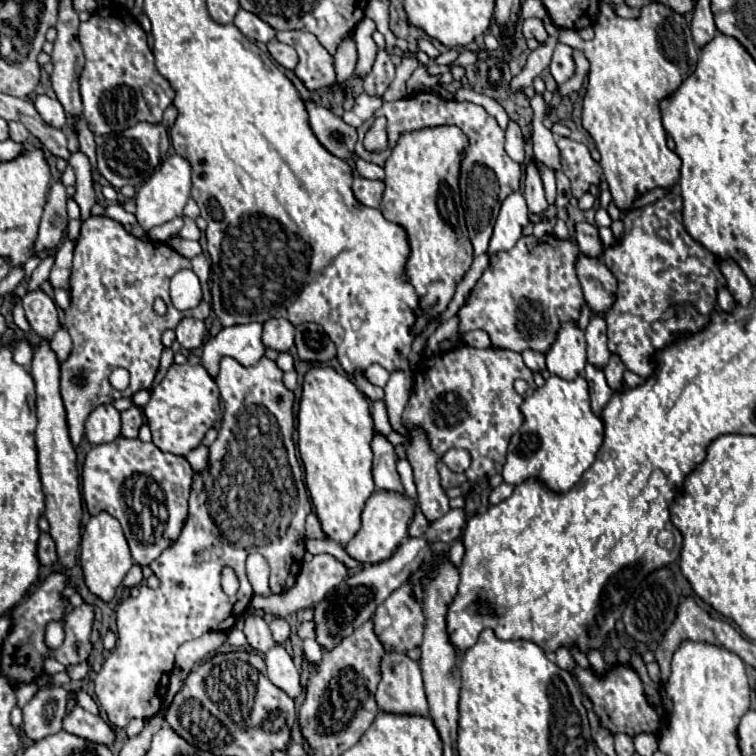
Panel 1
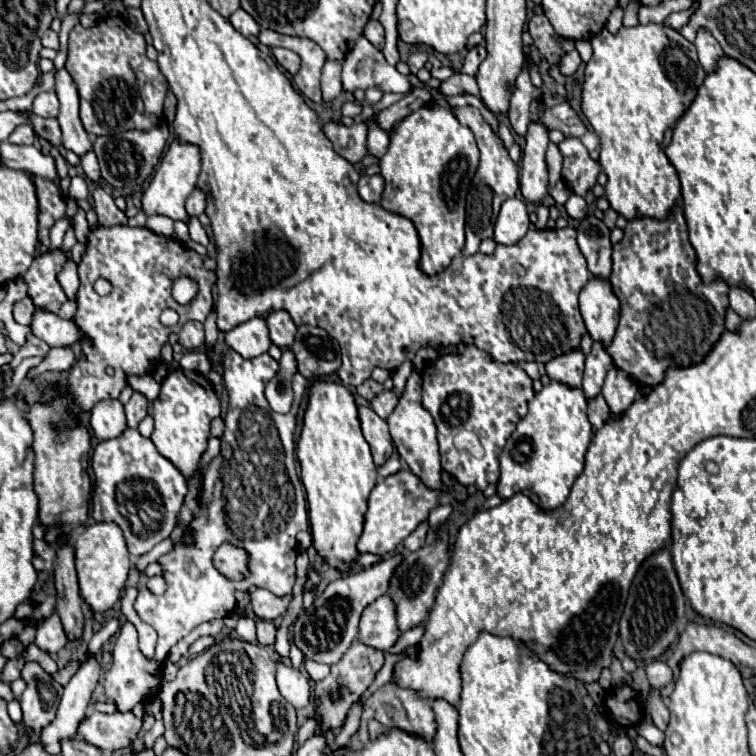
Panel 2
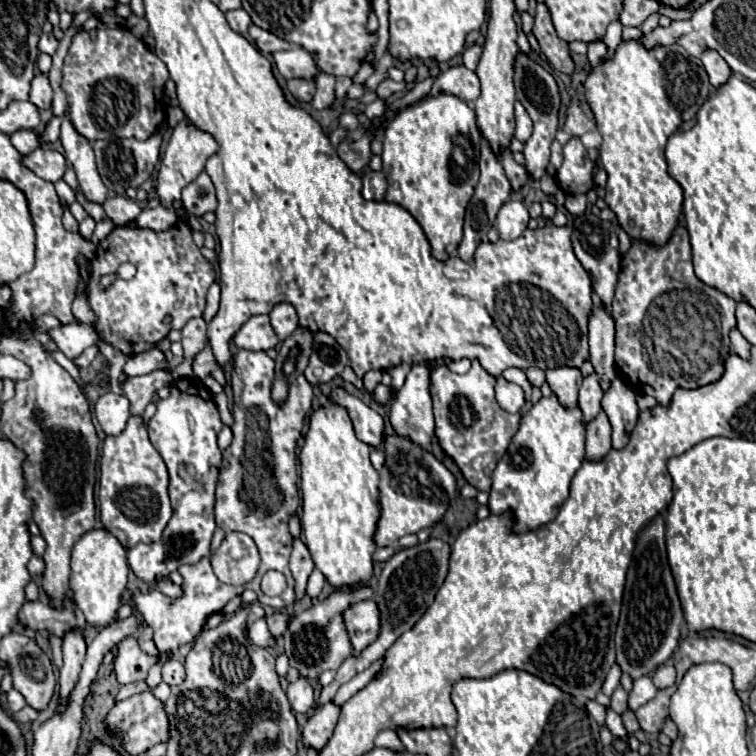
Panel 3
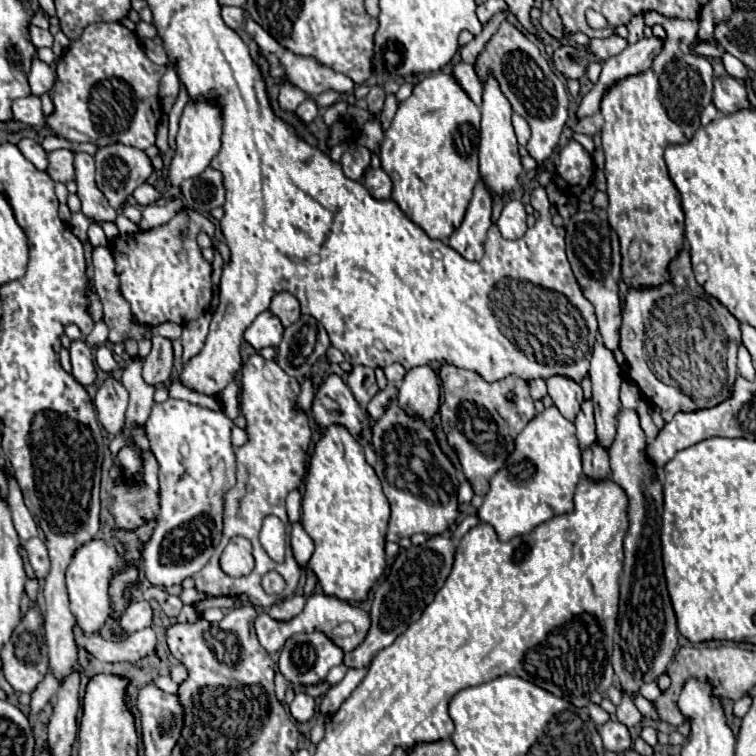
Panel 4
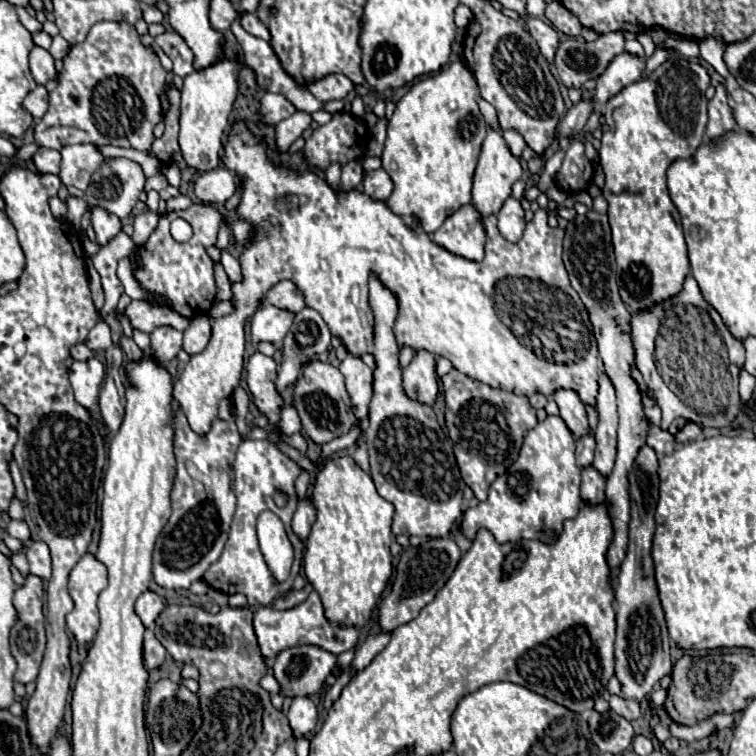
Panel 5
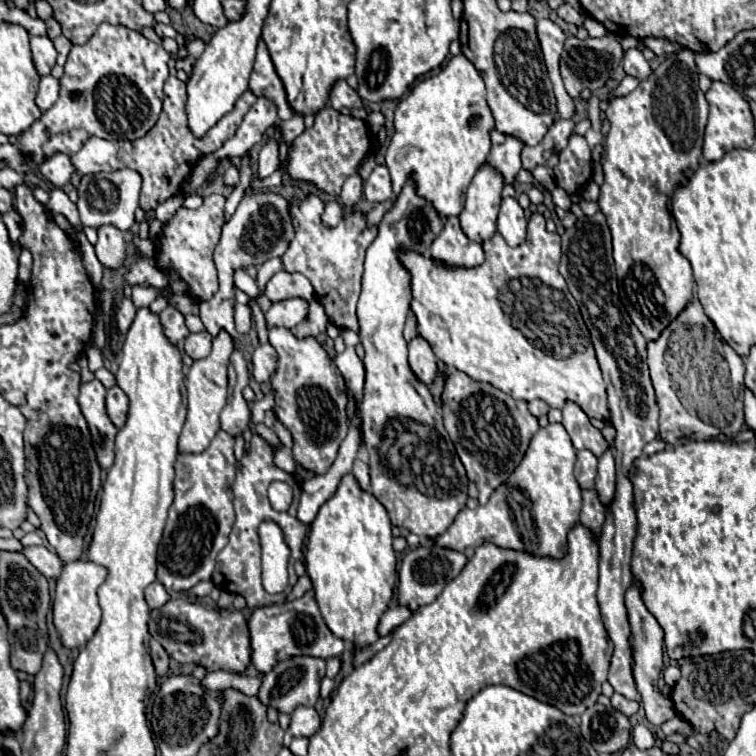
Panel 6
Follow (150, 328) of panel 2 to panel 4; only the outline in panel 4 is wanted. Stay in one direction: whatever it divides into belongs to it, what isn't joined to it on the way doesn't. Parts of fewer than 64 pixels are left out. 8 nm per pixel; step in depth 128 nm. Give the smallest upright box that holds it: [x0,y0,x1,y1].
[110,208,216,324]

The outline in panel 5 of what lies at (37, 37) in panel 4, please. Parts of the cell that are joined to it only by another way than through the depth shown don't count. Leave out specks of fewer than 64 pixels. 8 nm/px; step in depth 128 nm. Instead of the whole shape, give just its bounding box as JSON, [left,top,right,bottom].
[14,6,42,32]

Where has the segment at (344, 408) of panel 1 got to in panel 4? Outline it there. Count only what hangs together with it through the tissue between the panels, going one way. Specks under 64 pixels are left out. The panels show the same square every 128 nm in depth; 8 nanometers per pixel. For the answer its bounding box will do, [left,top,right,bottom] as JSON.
[302,426,390,602]

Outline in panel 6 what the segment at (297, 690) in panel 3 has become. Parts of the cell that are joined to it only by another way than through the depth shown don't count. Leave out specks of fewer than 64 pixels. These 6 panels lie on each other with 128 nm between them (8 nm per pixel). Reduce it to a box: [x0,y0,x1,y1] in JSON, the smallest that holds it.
[283,708,320,747]

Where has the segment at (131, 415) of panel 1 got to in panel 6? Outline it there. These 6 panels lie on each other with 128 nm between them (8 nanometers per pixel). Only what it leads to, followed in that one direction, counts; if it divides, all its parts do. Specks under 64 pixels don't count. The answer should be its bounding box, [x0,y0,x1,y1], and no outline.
[160,302,188,344]

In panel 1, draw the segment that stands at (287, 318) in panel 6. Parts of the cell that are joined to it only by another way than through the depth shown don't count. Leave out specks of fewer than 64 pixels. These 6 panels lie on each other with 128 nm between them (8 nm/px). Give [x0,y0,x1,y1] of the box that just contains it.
[202,322,266,378]

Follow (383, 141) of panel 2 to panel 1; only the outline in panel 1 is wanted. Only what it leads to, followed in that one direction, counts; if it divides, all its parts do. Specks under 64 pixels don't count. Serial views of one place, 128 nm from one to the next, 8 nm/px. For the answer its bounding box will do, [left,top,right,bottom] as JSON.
[356,92,522,256]

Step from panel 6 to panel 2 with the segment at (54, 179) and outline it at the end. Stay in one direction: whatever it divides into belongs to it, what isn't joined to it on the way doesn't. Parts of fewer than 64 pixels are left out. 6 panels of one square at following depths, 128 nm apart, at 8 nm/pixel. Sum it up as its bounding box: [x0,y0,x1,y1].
[8,124,36,144]

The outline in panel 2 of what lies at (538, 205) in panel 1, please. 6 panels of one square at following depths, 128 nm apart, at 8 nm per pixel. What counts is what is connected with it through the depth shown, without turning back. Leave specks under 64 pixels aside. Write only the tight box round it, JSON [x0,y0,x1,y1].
[520,122,548,202]

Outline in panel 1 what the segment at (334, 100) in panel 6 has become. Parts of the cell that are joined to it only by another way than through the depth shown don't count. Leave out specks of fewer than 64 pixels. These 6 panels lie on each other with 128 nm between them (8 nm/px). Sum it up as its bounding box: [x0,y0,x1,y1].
[268,40,298,70]

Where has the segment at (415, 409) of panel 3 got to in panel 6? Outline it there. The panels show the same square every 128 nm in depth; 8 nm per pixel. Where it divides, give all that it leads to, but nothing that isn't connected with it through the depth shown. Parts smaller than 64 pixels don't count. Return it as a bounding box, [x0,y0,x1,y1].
[408,336,436,386]

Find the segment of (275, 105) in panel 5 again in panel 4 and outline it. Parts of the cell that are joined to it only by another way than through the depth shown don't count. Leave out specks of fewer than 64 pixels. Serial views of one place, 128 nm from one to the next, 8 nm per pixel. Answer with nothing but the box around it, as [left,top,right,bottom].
[278,84,306,112]

